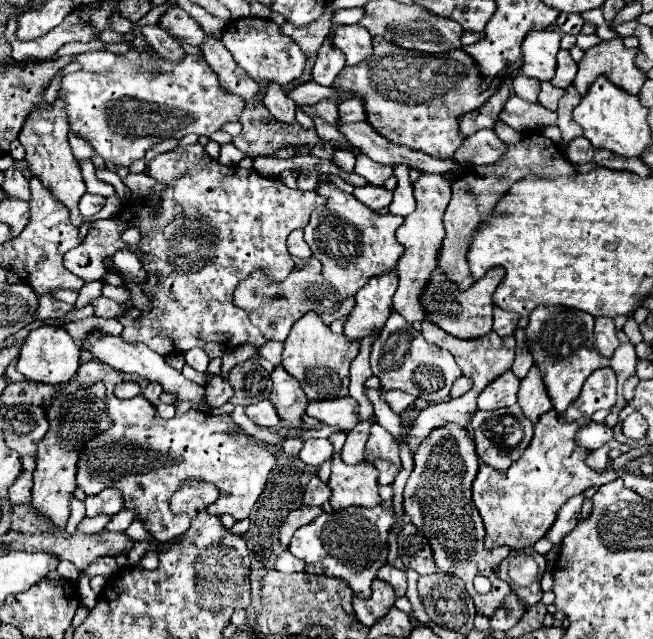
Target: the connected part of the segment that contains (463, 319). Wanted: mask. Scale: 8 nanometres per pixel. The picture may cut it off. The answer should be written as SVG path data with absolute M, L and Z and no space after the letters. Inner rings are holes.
M491 268L471 288L467 288L465 292L455 292L455 284L447 282L447 278L439 270L435 270L429 286L425 288L425 292L421 296L421 302L427 310L427 318L455 338L471 340L471 338L481 338L481 336L489 334L491 326L493 326L493 300L491 300L491 296L493 296L495 288L499 286L499 282L503 280L503 276L505 276L503 268Z

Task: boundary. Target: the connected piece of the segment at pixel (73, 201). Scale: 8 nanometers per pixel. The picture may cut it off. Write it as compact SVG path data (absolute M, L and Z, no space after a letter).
M55 100L51 108L37 108L31 112L31 116L27 118L21 134L19 134L19 142L25 146L27 156L25 162L31 170L31 174L35 178L39 178L43 182L43 186L61 202L69 208L71 212L71 222L79 228L83 224L83 216L79 214L79 198L85 194L85 182L81 176L81 168L75 160L75 156L71 154L71 146L67 142L67 132L69 132L69 124L65 120L65 108L63 108L63 100Z

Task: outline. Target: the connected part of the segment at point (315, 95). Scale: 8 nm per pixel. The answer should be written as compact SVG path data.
M305 82L293 90L289 90L289 96L293 98L293 102L297 106L303 106L303 104L317 104L319 100L323 98L329 98L329 96L337 96L339 92L333 90L333 88L325 88L317 82Z

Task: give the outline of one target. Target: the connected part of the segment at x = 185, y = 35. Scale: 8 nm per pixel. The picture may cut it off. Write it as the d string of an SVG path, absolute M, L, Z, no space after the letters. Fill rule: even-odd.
M173 6L167 10L167 14L161 16L159 26L163 30L167 30L169 34L175 34L179 38L183 38L185 42L189 42L191 46L201 46L201 40L205 40L205 32L201 30L201 26L179 6Z

